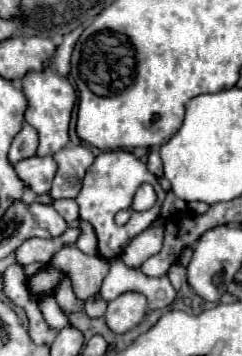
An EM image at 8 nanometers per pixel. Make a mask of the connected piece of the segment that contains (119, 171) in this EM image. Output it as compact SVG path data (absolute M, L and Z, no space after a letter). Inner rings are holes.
M105 151L101 155L97 155L95 161L93 161L93 165L87 169L87 175L83 179L83 187L81 187L81 191L79 191L79 195L77 195L75 201L79 205L81 219L87 221L87 223L91 223L93 229L95 229L95 233L97 233L97 239L99 239L99 255L105 257L105 259L111 259L111 257L121 255L123 247L127 247L127 243L135 235L139 235L143 229L147 229L159 217L159 209L161 209L163 199L165 199L165 191L161 189L161 185L157 183L155 175L149 173L147 165L141 159L137 159L129 151ZM143 183L149 183L149 185L155 187L157 203L149 211L143 211L143 213L133 211L131 213L131 219L123 227L117 227L115 225L115 215L119 211L131 209L135 191Z

